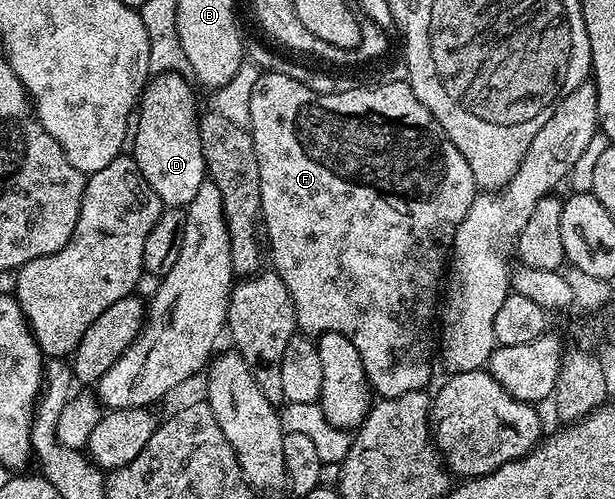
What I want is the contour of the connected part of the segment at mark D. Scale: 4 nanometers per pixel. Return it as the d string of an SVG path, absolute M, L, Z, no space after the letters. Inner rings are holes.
M179 72L170 74L156 74L147 83L143 97L137 103L137 117L133 122L133 157L141 176L157 192L157 196L167 208L186 208L197 196L197 188L208 177L207 165L201 152L201 136L199 135L199 119L201 110L195 107L195 94L189 83Z

